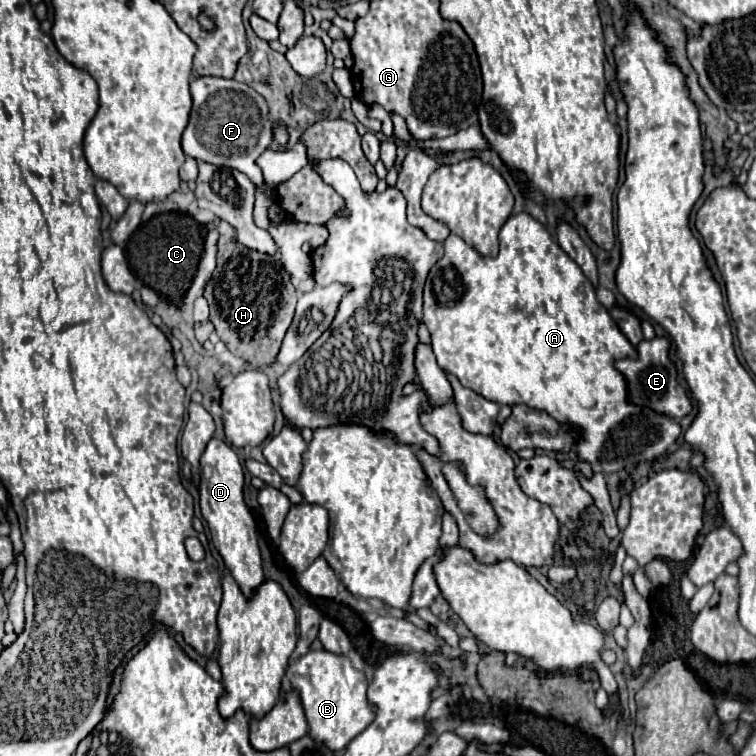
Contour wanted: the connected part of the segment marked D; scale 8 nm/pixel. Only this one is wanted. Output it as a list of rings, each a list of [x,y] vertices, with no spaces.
[[[212,438],[206,444],[206,450],[200,458],[200,510],[204,520],[208,522],[212,542],[216,550],[222,554],[232,578],[238,582],[240,590],[248,596],[256,586],[264,582],[264,572],[260,564],[260,548],[256,538],[254,518],[244,502],[242,494],[244,486],[244,470],[232,446],[224,440]]]

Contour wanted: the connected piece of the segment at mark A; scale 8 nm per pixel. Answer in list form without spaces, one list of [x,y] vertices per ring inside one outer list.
[[[526,212],[514,214],[514,218],[510,216],[506,220],[506,224],[502,226],[502,230],[500,230],[500,254],[496,258],[482,256],[474,248],[468,248],[466,242],[460,236],[450,234],[446,238],[444,256],[432,266],[432,270],[426,278],[422,320],[424,320],[424,324],[430,332],[432,350],[434,350],[434,356],[436,356],[440,368],[454,374],[460,380],[462,386],[482,394],[484,398],[490,398],[492,402],[509,406],[515,404],[534,406],[536,410],[546,410],[556,422],[562,422],[562,426],[570,424],[570,426],[578,428],[580,438],[578,438],[578,442],[574,442],[574,454],[578,456],[580,462],[588,462],[592,472],[612,474],[612,472],[620,472],[620,470],[626,470],[626,468],[636,468],[642,462],[654,462],[654,460],[662,458],[668,452],[668,448],[676,442],[676,438],[682,434],[682,428],[674,418],[666,418],[666,414],[658,414],[656,410],[646,410],[646,406],[630,406],[630,402],[626,402],[626,378],[622,378],[622,374],[618,374],[618,370],[614,370],[614,362],[620,360],[620,358],[637,359],[636,347],[630,344],[630,340],[622,334],[622,330],[618,330],[618,326],[610,318],[608,310],[600,306],[594,286],[582,274],[578,264],[552,240],[548,230],[538,220],[530,218],[530,214],[526,214]]]

